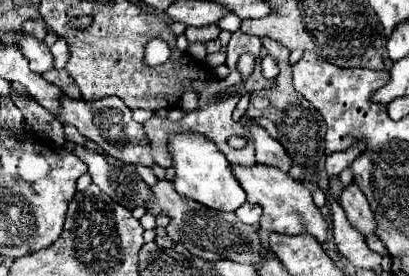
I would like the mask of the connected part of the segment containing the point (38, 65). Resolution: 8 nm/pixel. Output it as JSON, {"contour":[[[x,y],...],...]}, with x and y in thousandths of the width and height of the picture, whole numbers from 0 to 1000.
{"contour":[[[44,123],[44,152],[39,159],[49,167],[54,196],[68,210],[78,261],[108,268],[108,261],[132,246],[132,203],[122,196],[122,174],[108,152],[93,152],[78,130]]]}

